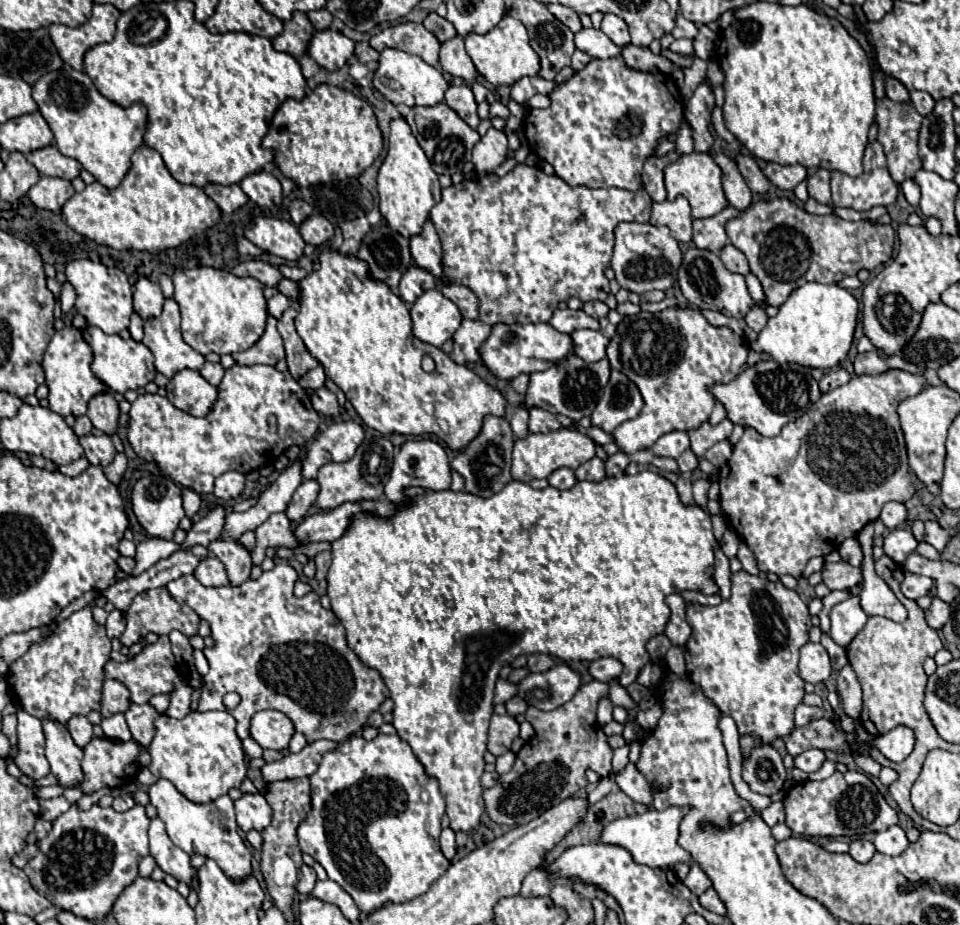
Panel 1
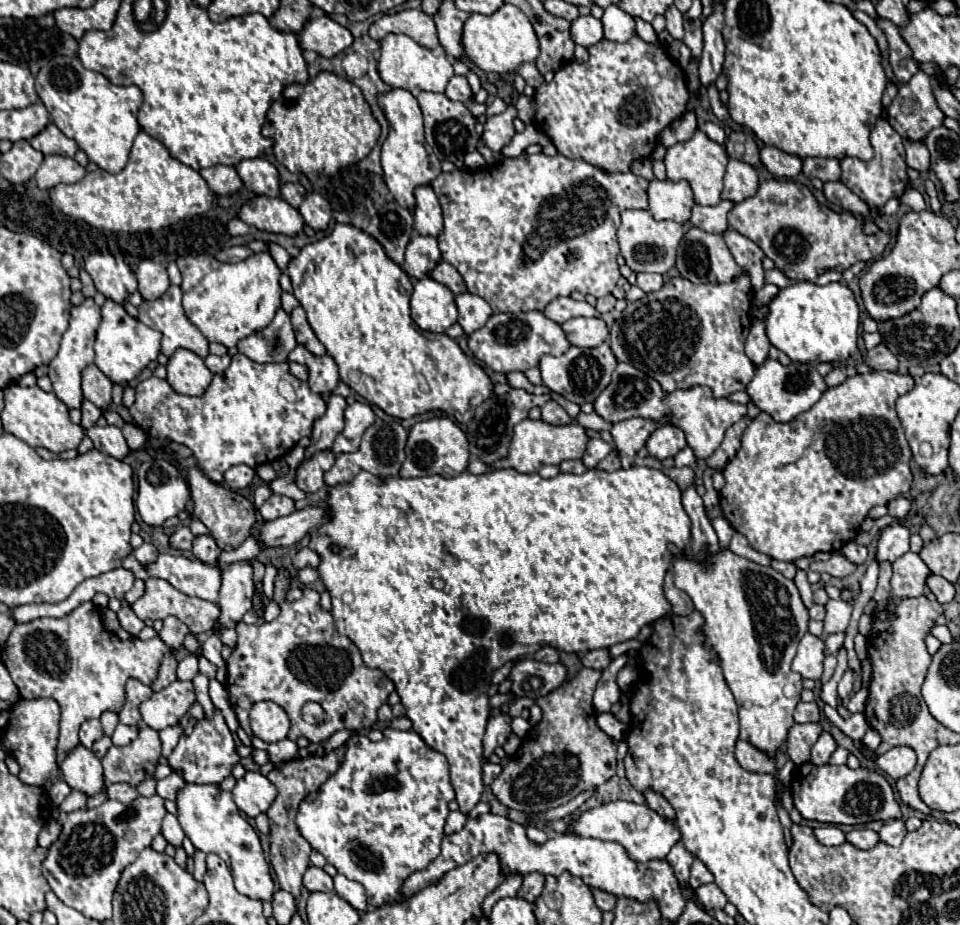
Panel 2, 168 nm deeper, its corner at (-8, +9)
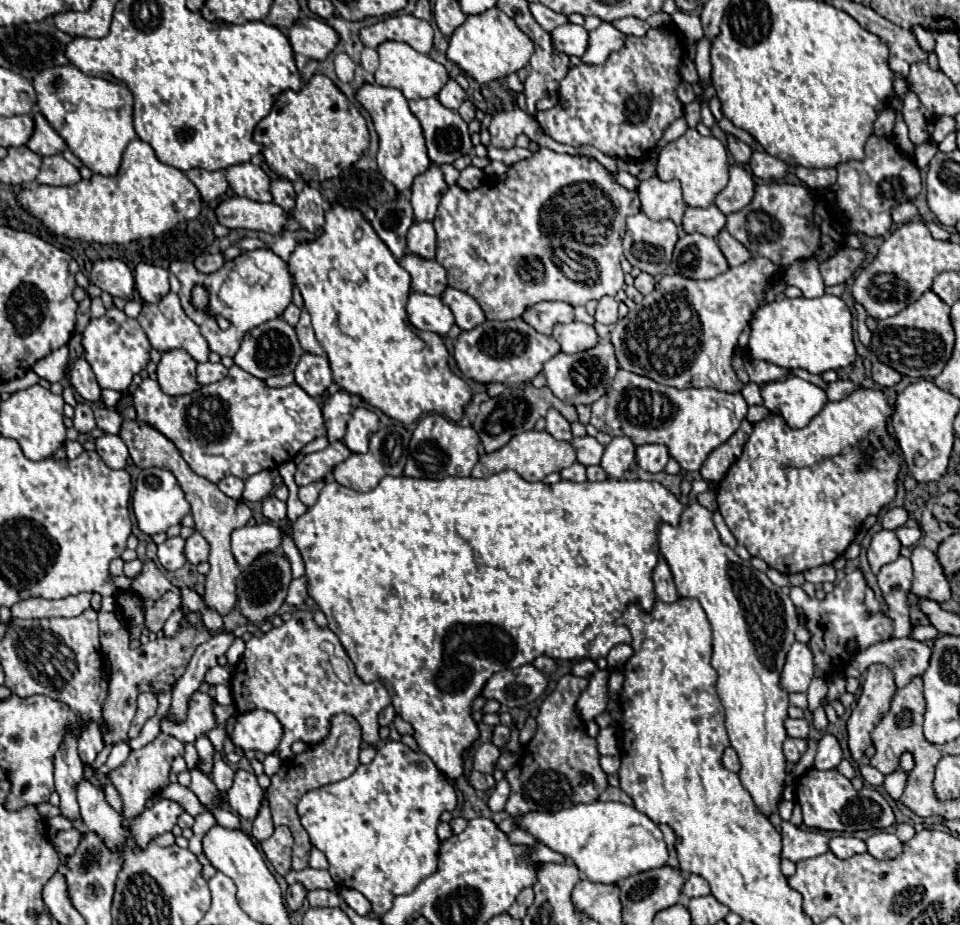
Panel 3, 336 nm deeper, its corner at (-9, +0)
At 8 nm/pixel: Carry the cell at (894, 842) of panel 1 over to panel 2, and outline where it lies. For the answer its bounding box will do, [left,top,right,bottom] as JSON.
[879,819,907,847]

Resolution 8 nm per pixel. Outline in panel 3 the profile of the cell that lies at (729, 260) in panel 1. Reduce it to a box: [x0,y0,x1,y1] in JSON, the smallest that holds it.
[716,230,750,266]

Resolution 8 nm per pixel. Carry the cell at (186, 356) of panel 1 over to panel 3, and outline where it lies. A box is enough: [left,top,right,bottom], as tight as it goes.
[138,292,208,362]

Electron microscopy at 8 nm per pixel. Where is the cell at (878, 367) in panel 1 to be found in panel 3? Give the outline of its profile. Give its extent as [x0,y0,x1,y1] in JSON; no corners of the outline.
[872,362,902,388]

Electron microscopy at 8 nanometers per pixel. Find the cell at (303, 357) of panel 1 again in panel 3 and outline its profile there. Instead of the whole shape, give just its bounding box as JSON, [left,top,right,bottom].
[296,310,324,354]

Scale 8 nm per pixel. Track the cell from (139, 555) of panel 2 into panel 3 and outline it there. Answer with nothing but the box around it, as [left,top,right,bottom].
[130,560,174,598]

